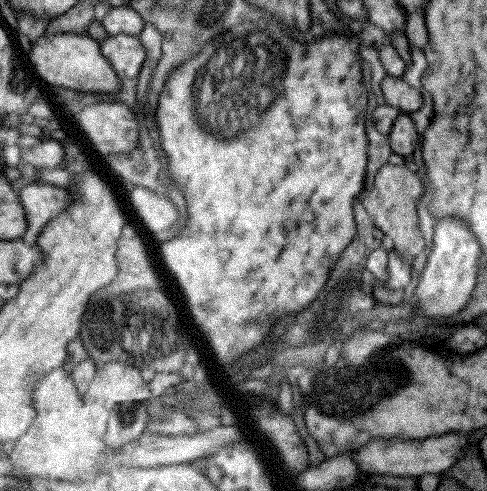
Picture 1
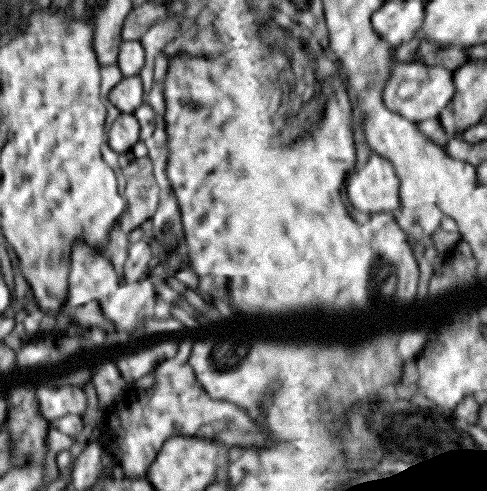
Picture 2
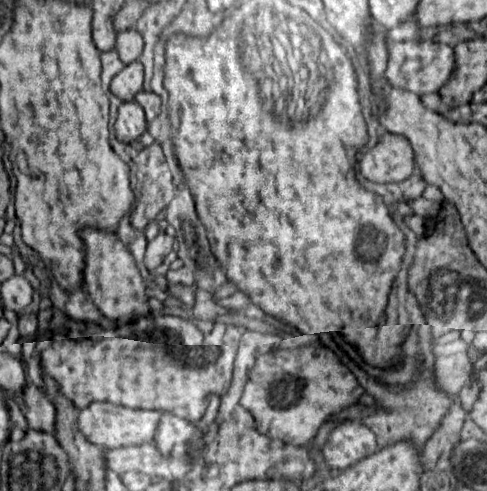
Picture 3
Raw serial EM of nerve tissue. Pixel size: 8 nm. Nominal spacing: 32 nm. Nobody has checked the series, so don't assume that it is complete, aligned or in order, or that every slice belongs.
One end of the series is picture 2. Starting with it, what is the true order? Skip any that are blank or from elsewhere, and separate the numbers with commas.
2, 3, 1

